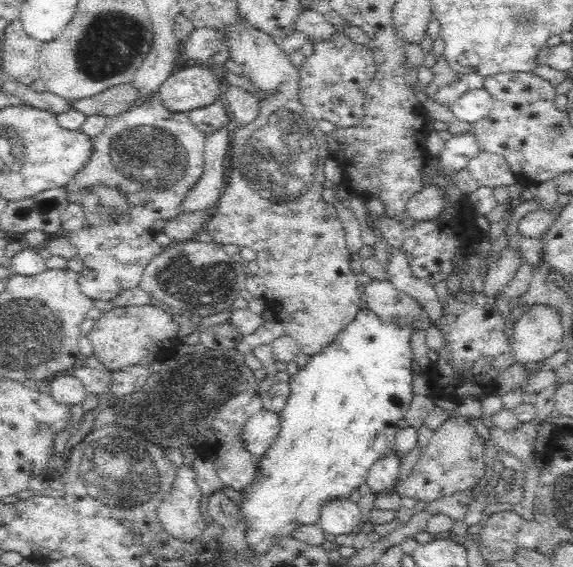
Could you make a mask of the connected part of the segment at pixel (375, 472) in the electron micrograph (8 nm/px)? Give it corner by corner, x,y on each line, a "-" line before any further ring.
392,452
381,457
369,468
366,484
371,488
370,492
379,496
392,485
396,486
400,476
399,463
401,457

